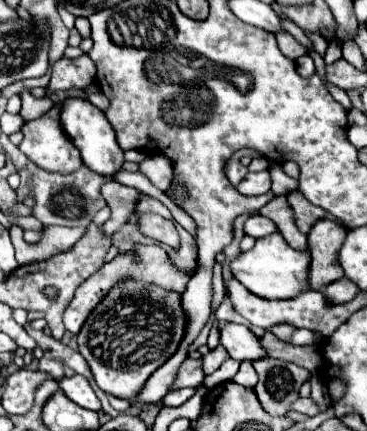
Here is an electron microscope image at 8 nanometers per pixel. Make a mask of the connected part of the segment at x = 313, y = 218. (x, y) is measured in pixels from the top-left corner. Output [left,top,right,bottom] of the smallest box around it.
[288,191,334,233]

